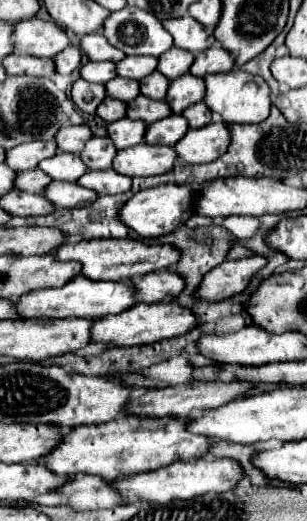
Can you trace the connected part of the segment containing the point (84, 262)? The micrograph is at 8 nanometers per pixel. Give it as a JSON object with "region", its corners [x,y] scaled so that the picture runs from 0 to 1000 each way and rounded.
{"region":[[[290,459],[257,466],[212,466],[186,474],[179,493],[199,501],[251,501],[264,505],[264,528],[303,539],[407,539],[440,536],[498,520],[544,516],[583,497],[583,482],[557,470],[479,470],[433,459]]]}

